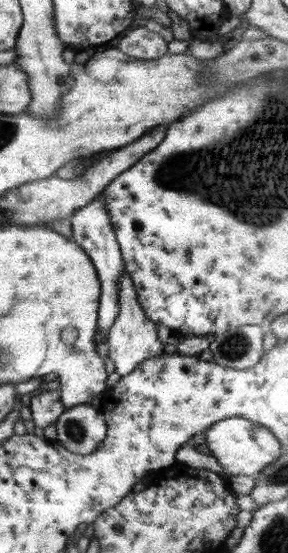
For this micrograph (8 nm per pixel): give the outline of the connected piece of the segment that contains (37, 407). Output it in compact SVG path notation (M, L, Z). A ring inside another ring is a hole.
M47 391L30 398L29 409L35 427L44 429L54 425L55 421L66 411L60 399L60 391Z

